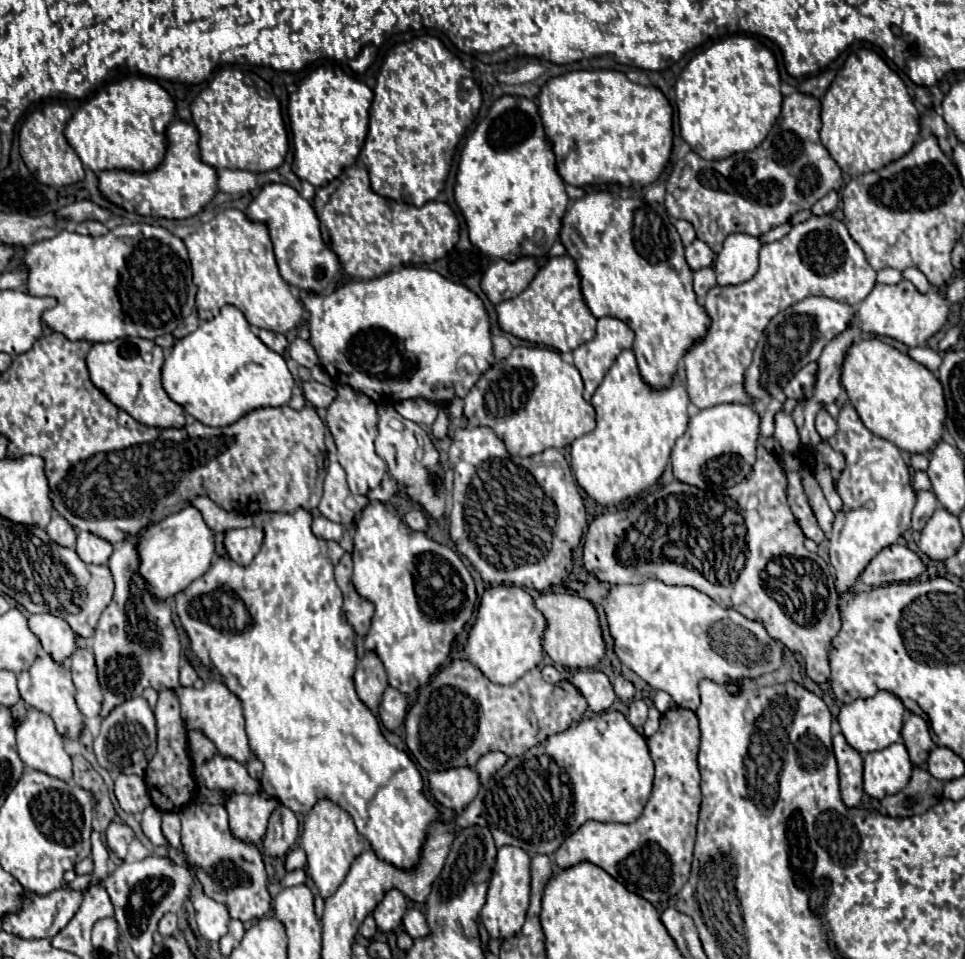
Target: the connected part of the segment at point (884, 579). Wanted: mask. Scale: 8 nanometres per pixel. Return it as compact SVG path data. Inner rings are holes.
M892 544L884 548L864 570L860 580L868 586L880 586L890 582L908 582L922 576L928 566L908 546Z

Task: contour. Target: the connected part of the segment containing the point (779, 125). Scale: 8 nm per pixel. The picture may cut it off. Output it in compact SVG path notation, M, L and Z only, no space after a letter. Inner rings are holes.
M794 92L784 98L782 114L768 132L766 140L750 152L738 152L736 156L724 160L702 160L696 152L688 152L676 166L672 168L666 180L666 200L664 206L674 220L686 220L694 226L696 236L706 242L714 252L722 250L722 242L732 232L744 232L760 238L776 226L786 224L792 214L800 210L810 210L820 198L824 198L832 188L842 186L842 172L838 164L832 160L828 150L822 146L820 138L820 100L806 96L802 92ZM716 222L716 234L710 232L710 224Z

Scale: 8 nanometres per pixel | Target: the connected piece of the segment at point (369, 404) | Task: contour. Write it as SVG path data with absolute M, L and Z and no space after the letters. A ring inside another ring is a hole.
M336 386L338 396L334 398L334 402L328 408L328 416L326 416L326 424L334 436L336 442L336 456L340 466L346 472L348 478L348 486L352 490L352 494L368 494L372 488L376 488L382 480L382 476L386 474L386 462L374 452L374 438L376 438L376 422L378 422L378 414L376 414L376 404L352 390L350 386Z

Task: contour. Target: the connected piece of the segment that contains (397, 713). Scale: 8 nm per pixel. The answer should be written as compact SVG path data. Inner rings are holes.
M386 688L382 702L380 702L380 720L386 726L386 730L394 732L404 724L408 710L408 700L404 694L400 694L396 688Z

